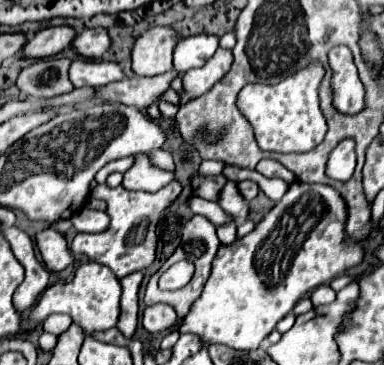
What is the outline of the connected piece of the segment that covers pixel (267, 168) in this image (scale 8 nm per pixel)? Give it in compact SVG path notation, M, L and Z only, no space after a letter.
M261 160L255 170L257 170L259 174L267 176L267 178L281 178L281 180L285 180L285 182L289 182L289 184L295 180L295 174L293 174L291 170L287 170L283 164L275 162L275 160Z

